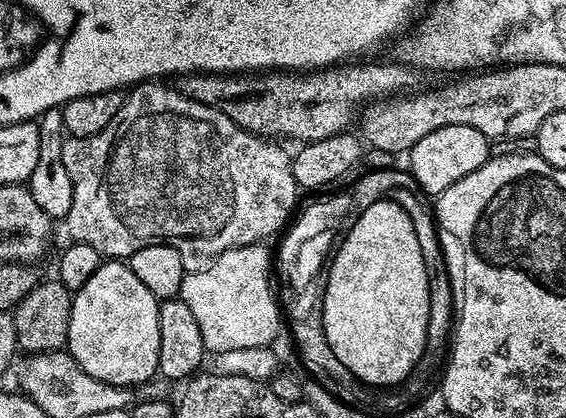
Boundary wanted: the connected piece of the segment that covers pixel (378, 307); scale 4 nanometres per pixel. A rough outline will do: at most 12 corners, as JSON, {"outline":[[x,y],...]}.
{"outline":[[361,211],[327,267],[331,353],[373,389],[425,352],[411,217]]}

